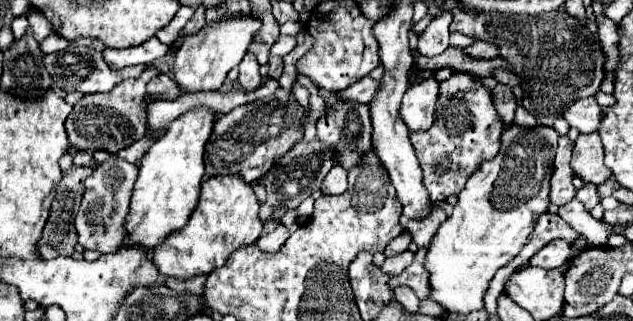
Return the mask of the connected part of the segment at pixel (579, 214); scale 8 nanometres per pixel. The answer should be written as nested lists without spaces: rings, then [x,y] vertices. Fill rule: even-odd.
[[[577,199],[569,201],[567,205],[561,205],[557,215],[563,217],[563,221],[567,221],[567,225],[575,229],[579,235],[587,237],[589,243],[595,247],[605,247],[607,237],[615,233],[611,225],[607,225],[603,219],[595,219]]]

